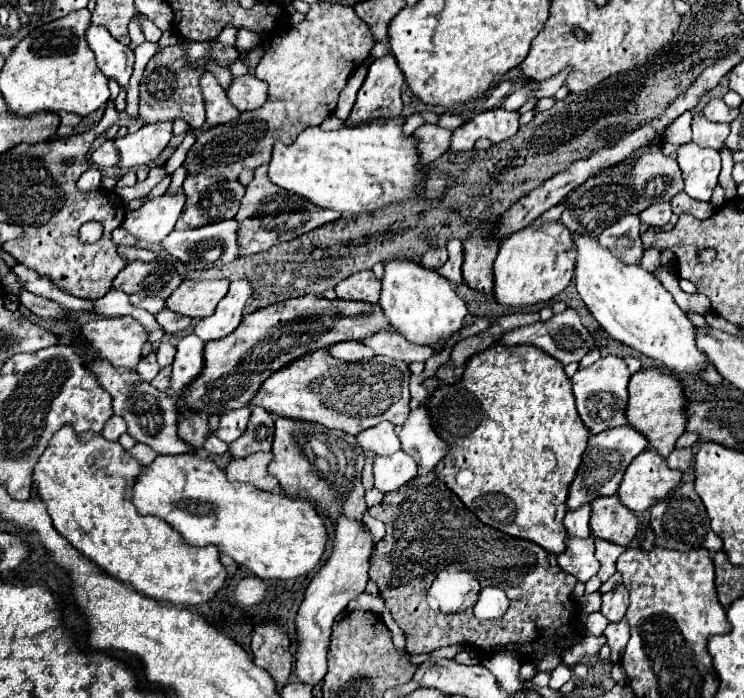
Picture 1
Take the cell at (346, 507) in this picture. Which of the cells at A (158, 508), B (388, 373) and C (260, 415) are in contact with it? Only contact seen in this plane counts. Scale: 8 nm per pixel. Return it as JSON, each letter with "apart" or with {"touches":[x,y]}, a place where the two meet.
{"A":{"touches":[307,499]},"B":{"touches":[317,423]},"C":{"touches":[273,433]}}

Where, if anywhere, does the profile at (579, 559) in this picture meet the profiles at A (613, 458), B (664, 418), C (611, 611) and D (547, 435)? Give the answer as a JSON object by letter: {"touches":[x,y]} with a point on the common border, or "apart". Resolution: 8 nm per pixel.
{"A":"apart","B":"apart","C":"apart","D":{"touches":[564,549]}}

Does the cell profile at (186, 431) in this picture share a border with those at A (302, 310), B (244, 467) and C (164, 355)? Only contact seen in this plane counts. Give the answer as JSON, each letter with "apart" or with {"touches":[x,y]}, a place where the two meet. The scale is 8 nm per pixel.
{"A":{"touches":[195,411]},"B":"apart","C":"apart"}

